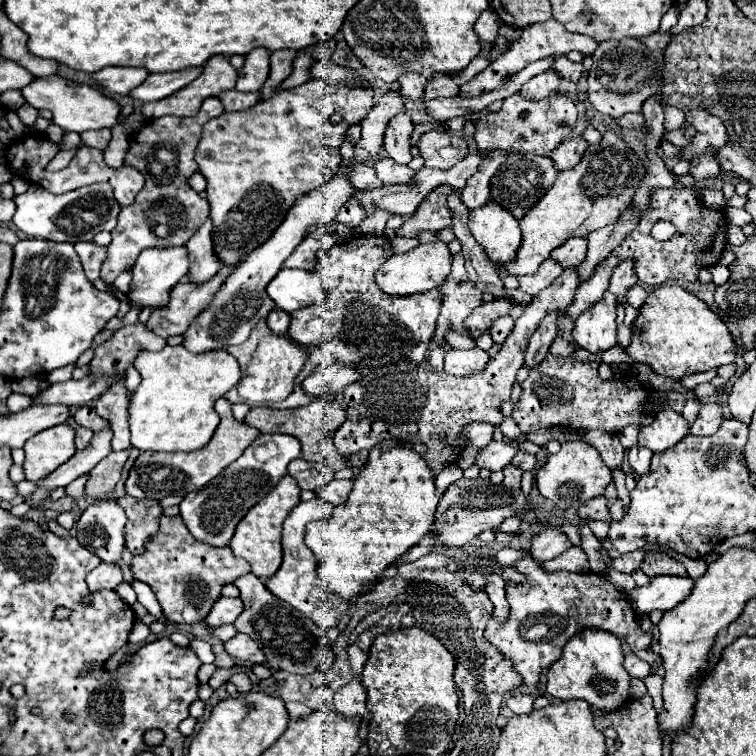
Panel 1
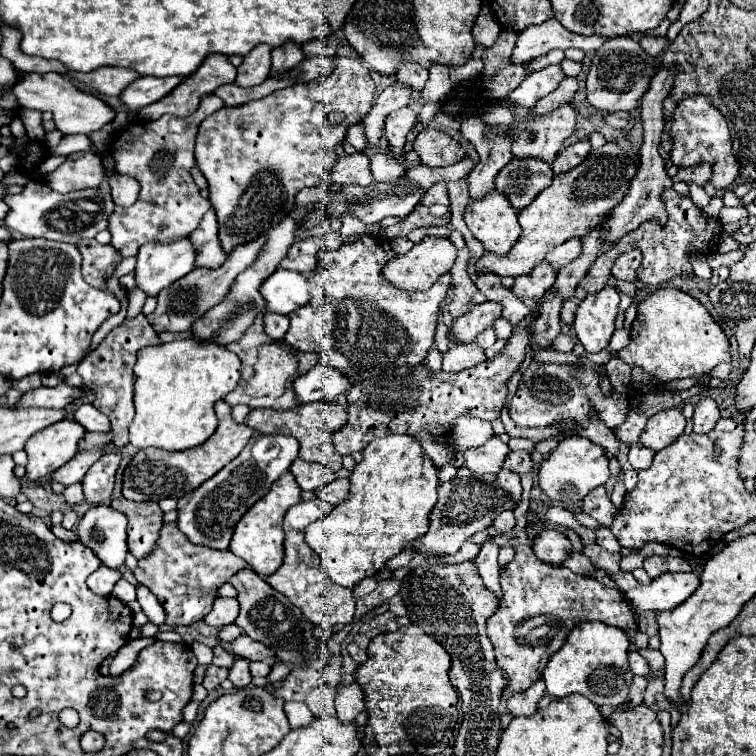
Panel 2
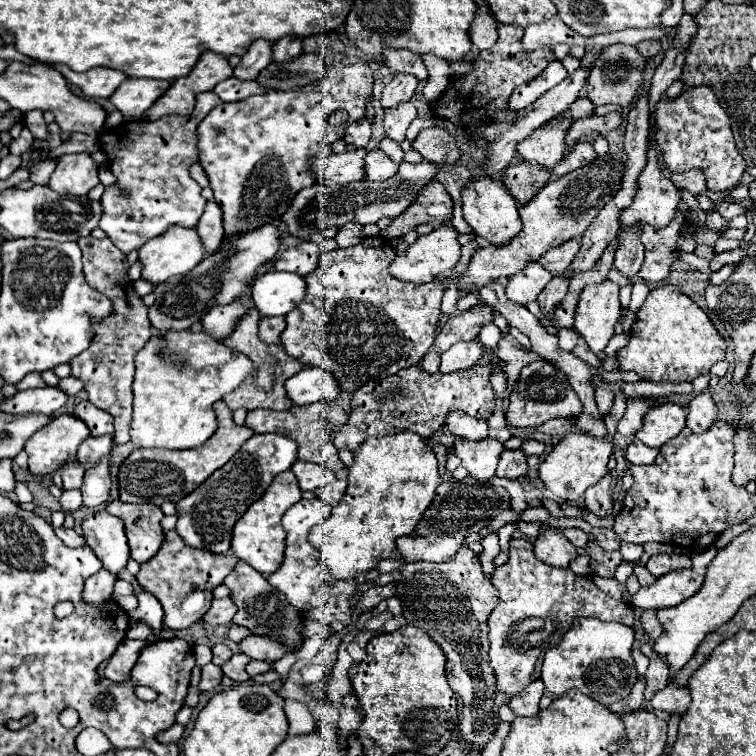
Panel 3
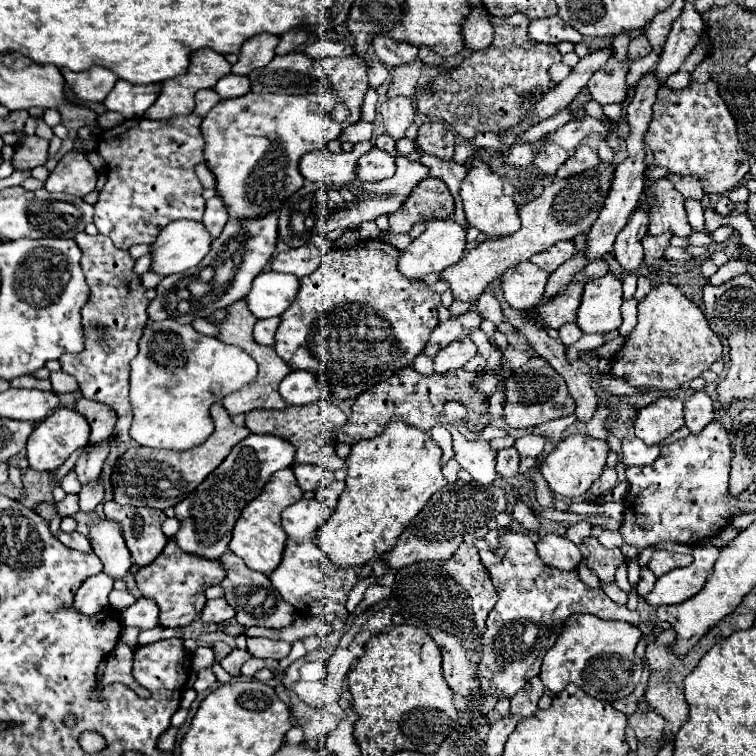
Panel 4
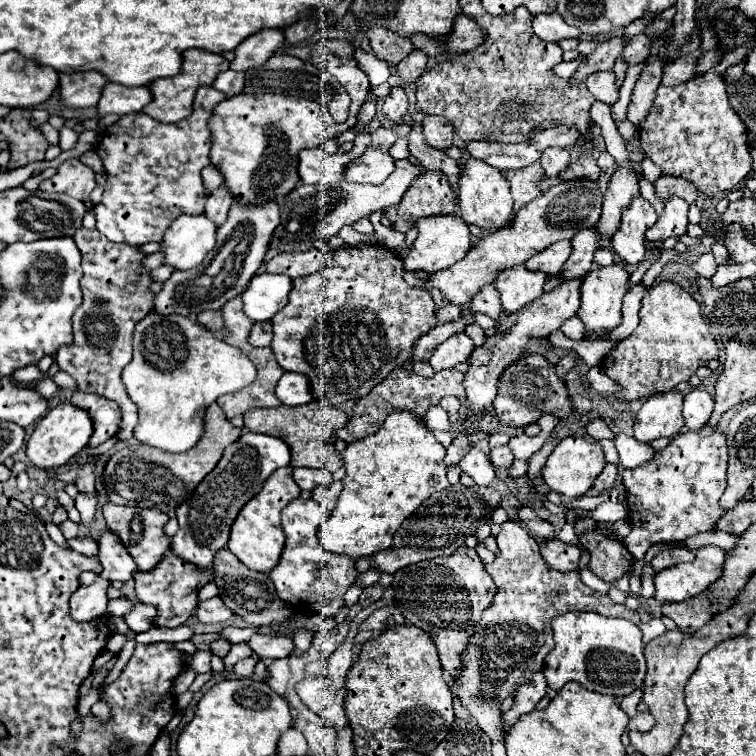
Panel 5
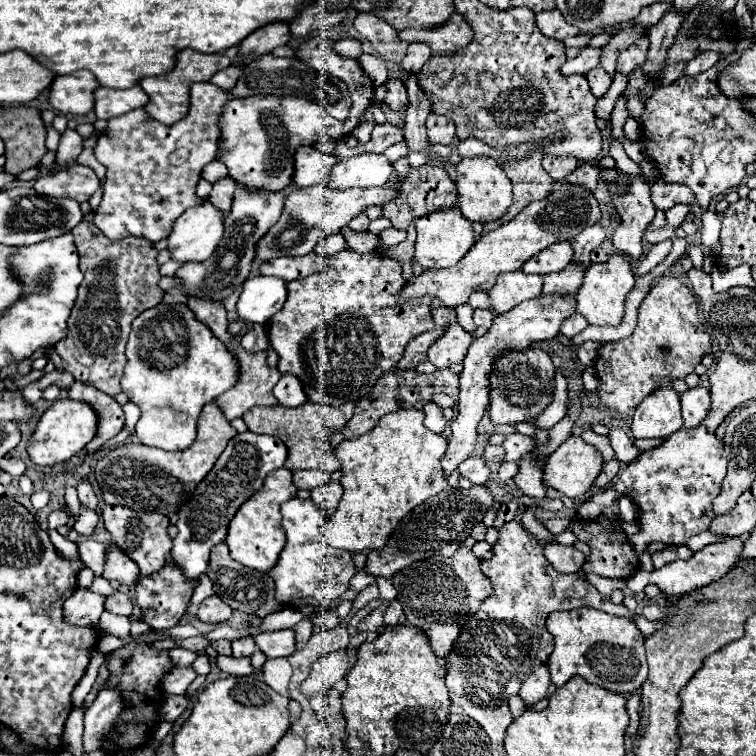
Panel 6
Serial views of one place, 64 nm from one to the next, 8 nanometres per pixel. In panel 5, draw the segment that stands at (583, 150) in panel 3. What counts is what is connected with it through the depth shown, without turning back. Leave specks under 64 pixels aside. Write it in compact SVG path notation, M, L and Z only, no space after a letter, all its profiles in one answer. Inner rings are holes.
M580 154L578 160L572 162L560 174L562 180L582 180L582 178L586 178L586 180L592 180L592 182L596 182L598 176L600 176L600 168L598 168L594 156L590 156L590 154Z

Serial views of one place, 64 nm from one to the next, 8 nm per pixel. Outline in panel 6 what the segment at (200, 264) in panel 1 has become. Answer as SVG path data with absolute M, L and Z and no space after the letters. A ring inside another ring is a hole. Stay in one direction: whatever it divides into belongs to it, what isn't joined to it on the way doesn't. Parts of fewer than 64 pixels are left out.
M230 176L220 178L218 182L214 182L214 188L212 188L208 200L212 200L220 210L228 212L230 206L232 206L232 198L234 198L236 188L238 188L238 184L236 184L236 180L232 180Z

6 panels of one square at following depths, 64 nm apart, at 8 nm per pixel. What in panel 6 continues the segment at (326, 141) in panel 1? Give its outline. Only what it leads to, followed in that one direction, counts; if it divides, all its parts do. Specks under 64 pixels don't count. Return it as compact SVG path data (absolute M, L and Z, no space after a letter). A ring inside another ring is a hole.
M370 94L366 98L354 98L352 96L352 108L350 116L340 122L332 118L320 104L304 100L296 102L292 96L250 96L250 98L232 98L224 106L224 114L220 116L220 128L222 128L222 150L216 152L216 158L222 160L228 166L228 176L240 182L242 186L248 188L266 188L266 190L284 190L290 184L292 172L294 172L294 152L302 144L314 144L322 138L344 138L348 136L358 124L360 116L368 110L370 106Z

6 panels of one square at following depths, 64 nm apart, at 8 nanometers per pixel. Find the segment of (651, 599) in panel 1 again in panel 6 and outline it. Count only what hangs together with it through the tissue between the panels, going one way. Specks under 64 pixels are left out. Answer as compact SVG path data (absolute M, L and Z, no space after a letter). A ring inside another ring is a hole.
M724 536L724 542L714 542L714 544L704 546L700 552L694 552L694 556L690 560L674 560L654 572L638 570L632 578L626 580L626 586L632 592L642 592L648 584L656 584L662 590L662 594L666 594L670 598L684 596L694 588L700 588L704 584L710 584L710 582L722 578L730 568L734 568L736 560L740 560L740 548L744 548L744 542L738 536Z

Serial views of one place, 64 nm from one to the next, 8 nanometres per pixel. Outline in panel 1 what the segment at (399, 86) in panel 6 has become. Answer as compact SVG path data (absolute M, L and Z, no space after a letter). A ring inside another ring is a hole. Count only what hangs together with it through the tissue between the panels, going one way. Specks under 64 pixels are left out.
M406 112L396 114L388 122L386 136L384 136L384 150L398 164L408 164L412 160L412 154L410 154L412 128L414 128L412 118Z

